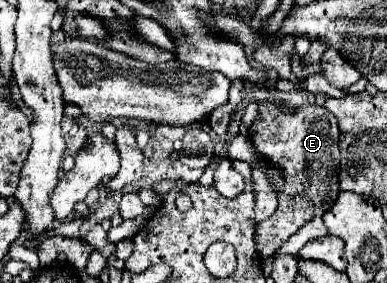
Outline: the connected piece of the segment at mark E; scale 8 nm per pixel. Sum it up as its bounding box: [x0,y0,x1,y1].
[249,102,339,258]

